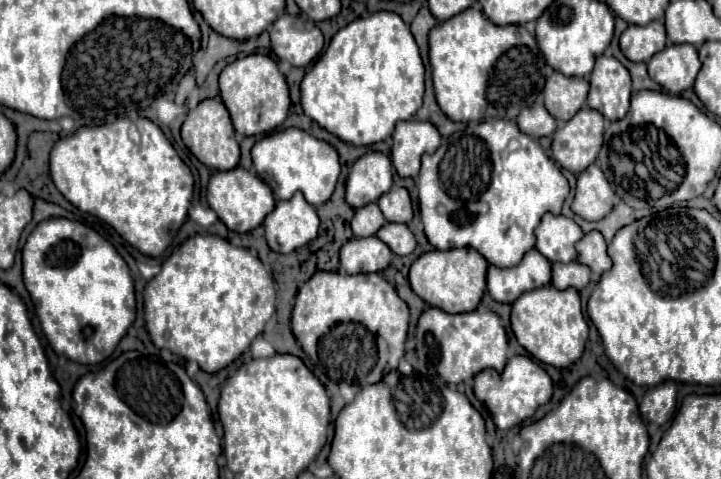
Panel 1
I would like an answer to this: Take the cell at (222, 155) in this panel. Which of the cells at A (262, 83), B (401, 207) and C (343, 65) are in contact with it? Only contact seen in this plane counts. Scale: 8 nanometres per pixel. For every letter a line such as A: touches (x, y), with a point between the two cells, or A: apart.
A: touches (229, 115)
B: apart
C: apart

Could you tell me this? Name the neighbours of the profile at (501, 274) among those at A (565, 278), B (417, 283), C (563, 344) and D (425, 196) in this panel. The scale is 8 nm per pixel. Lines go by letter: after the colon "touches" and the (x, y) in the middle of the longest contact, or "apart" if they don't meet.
A: touches (550, 273)
B: touches (485, 278)
C: touches (531, 289)
D: touches (512, 265)

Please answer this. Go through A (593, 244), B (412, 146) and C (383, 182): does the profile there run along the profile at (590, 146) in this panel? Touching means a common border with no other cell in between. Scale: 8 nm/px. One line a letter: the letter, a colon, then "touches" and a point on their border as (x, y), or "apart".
A: apart
B: apart
C: apart

